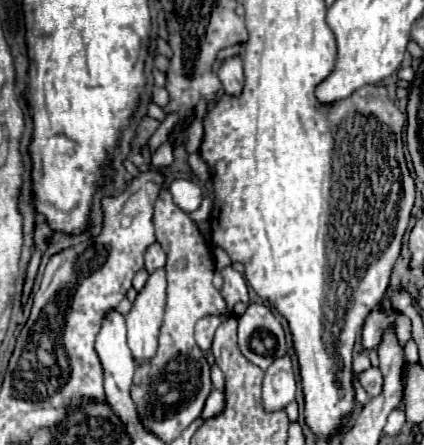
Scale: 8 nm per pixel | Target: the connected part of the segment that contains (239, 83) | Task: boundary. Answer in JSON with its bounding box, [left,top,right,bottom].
[218,57,244,95]

